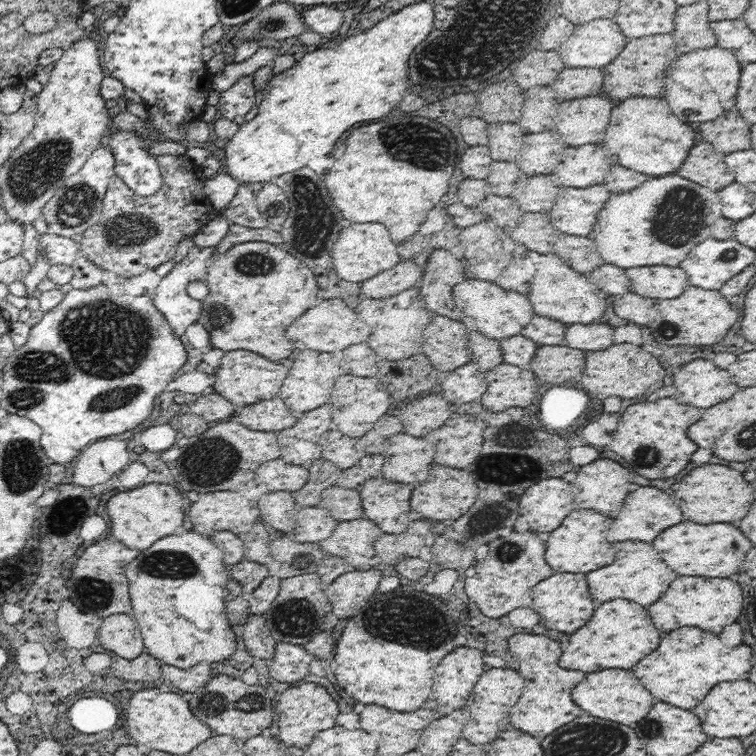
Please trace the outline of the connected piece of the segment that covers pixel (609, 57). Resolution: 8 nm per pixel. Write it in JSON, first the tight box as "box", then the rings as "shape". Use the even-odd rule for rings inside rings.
{"box":[557,18,626,70],"shape":[[[594,18],[587,23],[578,24],[575,32],[562,41],[557,49],[566,67],[596,66],[597,69],[602,70],[622,52],[624,44],[626,44],[626,38],[617,22],[613,19]]]}

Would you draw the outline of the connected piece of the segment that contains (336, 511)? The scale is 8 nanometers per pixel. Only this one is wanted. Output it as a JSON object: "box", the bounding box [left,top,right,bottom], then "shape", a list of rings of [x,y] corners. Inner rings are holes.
{"box":[321,484,365,523],"shape":[[[337,484],[321,492],[321,507],[328,509],[337,523],[365,518],[362,499],[357,489],[347,489]]]}

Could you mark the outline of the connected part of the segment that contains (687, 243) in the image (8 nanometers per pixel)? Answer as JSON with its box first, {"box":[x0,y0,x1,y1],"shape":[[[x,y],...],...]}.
{"box":[590,174,722,268],"shape":[[[672,174],[666,178],[649,177],[642,186],[638,186],[638,190],[632,190],[626,194],[612,192],[607,202],[606,208],[600,210],[594,232],[591,232],[590,236],[594,234],[592,239],[596,242],[596,248],[602,254],[602,258],[608,264],[619,268],[650,267],[656,264],[679,267],[697,244],[711,237],[712,224],[722,216],[717,191],[696,184],[678,174]]]}

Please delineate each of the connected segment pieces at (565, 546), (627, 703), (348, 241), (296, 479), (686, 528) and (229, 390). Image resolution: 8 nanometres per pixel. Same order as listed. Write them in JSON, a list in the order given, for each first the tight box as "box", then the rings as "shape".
[{"box":[545,510,616,574],"shape":[[[590,510],[570,512],[570,516],[560,524],[560,528],[553,530],[548,541],[545,542],[546,563],[551,566],[554,573],[582,572],[582,574],[612,564],[616,552],[612,550],[612,544],[604,536],[608,532],[606,524],[610,524],[610,520],[604,520],[602,514],[598,512],[590,512]]]},{"box":[572,668,654,726],"shape":[[[608,668],[602,672],[588,674],[584,682],[580,682],[572,690],[572,700],[590,716],[620,722],[626,726],[634,722],[638,724],[638,720],[642,720],[654,706],[654,700],[650,692],[642,686],[642,682],[636,680],[636,676],[630,670],[620,670],[620,668]]]},{"box":[331,224,399,283],"shape":[[[350,224],[344,227],[331,252],[333,269],[342,280],[362,283],[399,264],[397,244],[392,242],[390,232],[382,224]]]},{"box":[255,459,309,493],"shape":[[[274,459],[260,464],[255,476],[260,483],[266,486],[268,491],[293,493],[306,484],[309,473],[308,468],[288,464],[282,459]]]},{"box":[654,522,752,578],"shape":[[[680,522],[668,530],[664,530],[656,540],[654,548],[662,556],[662,560],[678,574],[684,576],[712,576],[712,578],[728,578],[736,574],[752,548],[752,542],[744,538],[744,534],[732,524],[694,524]]]},{"box":[214,350,288,409],"shape":[[[238,350],[238,352],[226,352],[214,373],[216,375],[215,392],[224,396],[238,409],[278,396],[280,386],[288,374],[288,368],[282,364],[270,362],[264,356],[258,356],[254,352]]]}]

